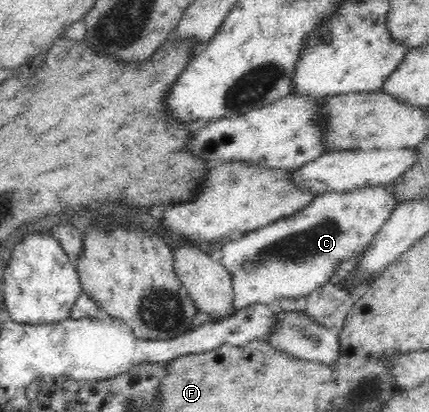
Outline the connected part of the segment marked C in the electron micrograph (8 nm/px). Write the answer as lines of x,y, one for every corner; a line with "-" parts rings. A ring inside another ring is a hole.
387,185
365,186
365,188
351,190
351,192
329,192
323,194
323,196
315,197
304,209
299,210
299,212
291,216
279,219
277,222
272,222
260,229
244,233
239,240
225,239
221,246
223,256
221,256
219,261
229,271
230,279
232,280
234,292
233,306
235,310
249,308
249,306
253,306
253,304
269,304
275,306
277,300
299,300
299,298
307,297
311,292
319,290
319,288
329,282
331,276
335,274
335,270
339,268
341,260
347,260
347,258
351,258
351,256
355,256
355,254
361,253
364,250
373,236
377,234
377,231
386,223
386,220
391,216
393,210
396,209
397,204
399,204
399,202
396,202
394,192
392,192

